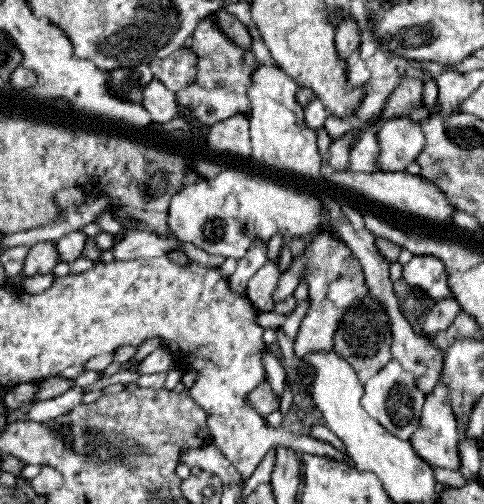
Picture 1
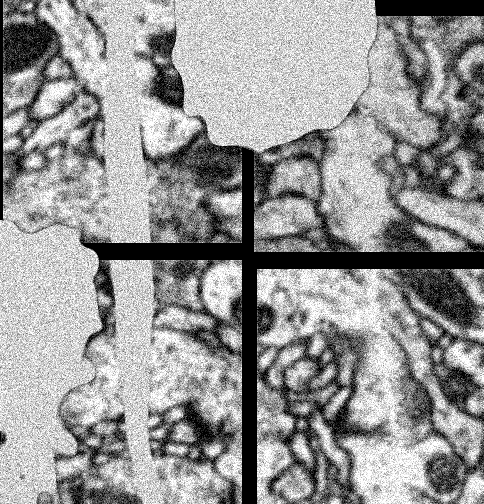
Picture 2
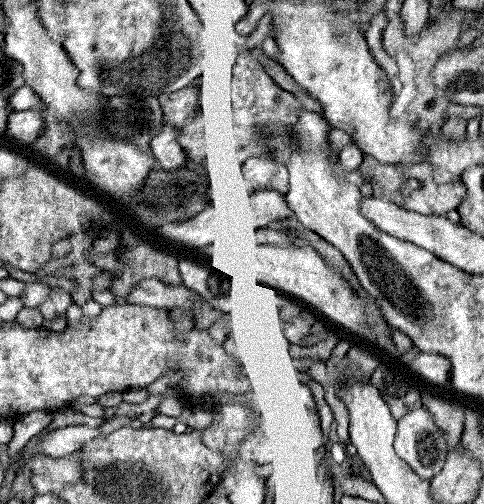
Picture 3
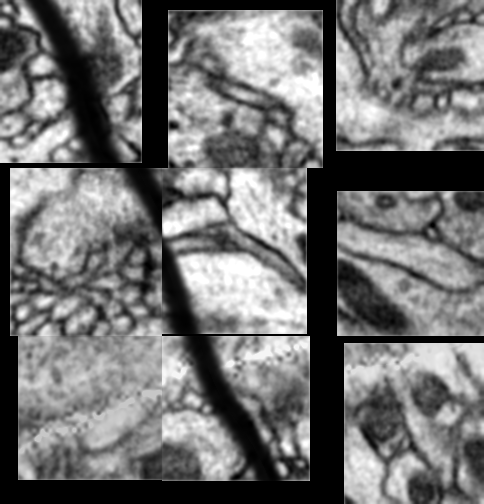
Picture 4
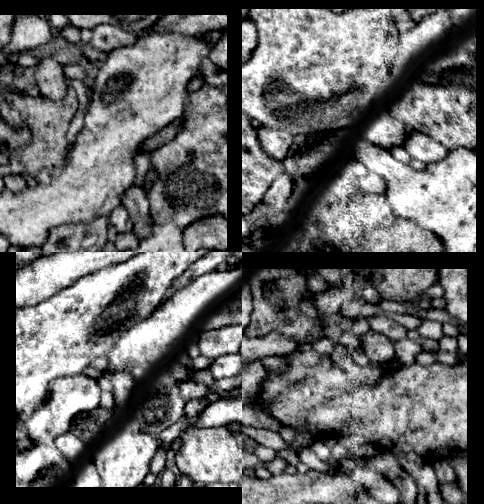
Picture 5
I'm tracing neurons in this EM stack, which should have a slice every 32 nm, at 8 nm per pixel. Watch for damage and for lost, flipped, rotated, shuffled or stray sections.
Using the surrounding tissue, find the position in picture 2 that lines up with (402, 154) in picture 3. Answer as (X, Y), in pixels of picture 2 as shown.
(437, 141)

